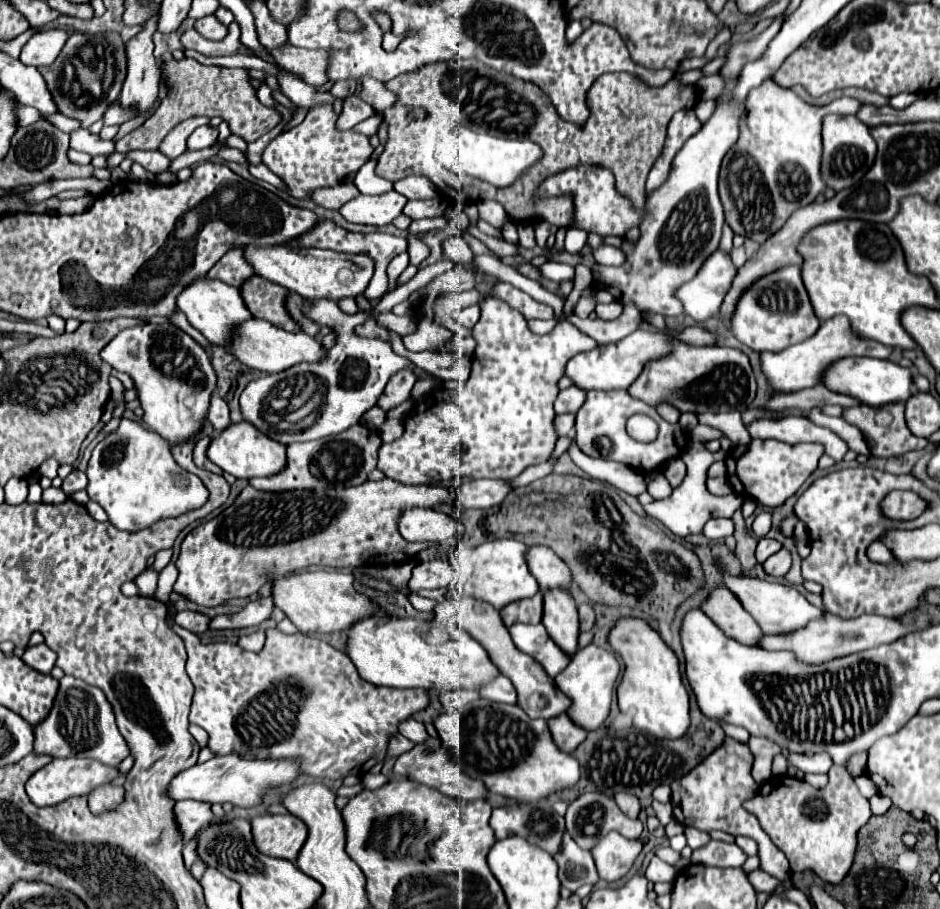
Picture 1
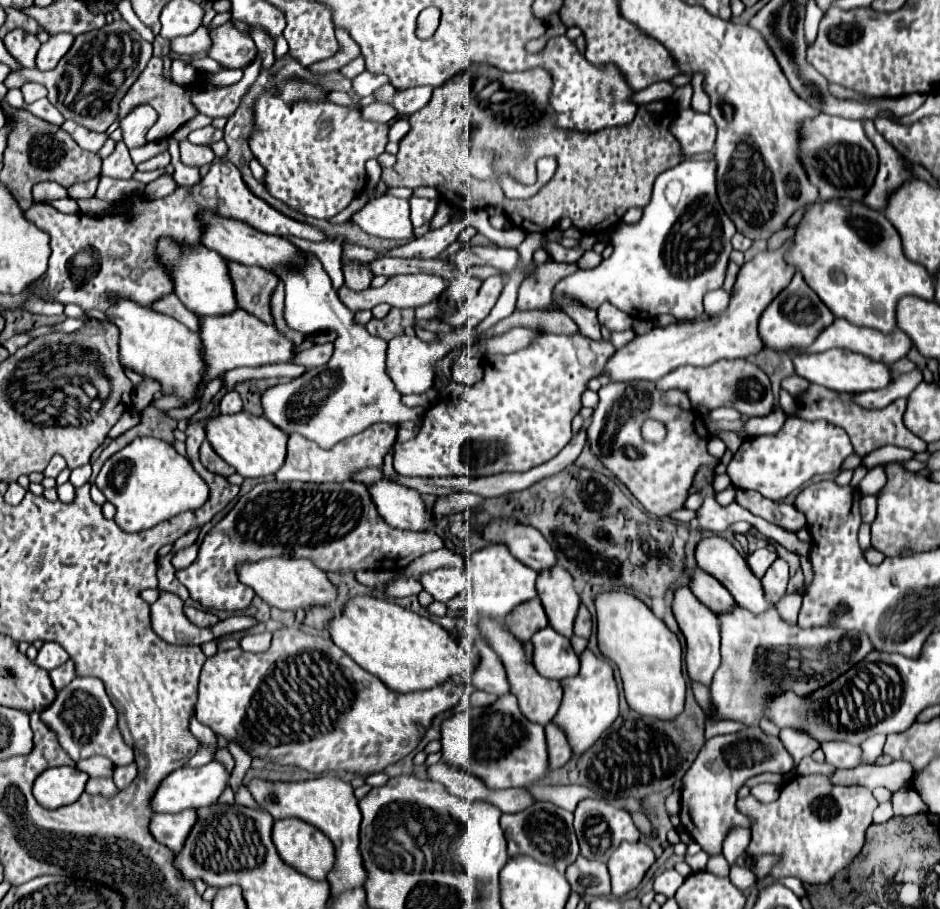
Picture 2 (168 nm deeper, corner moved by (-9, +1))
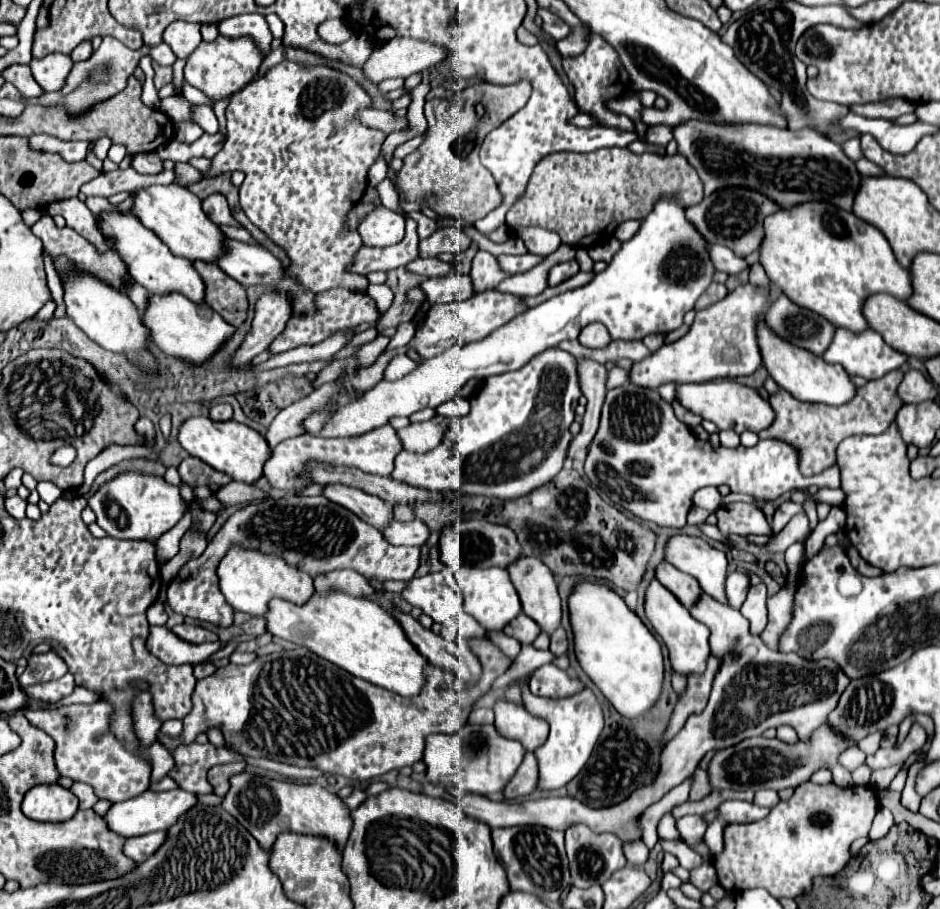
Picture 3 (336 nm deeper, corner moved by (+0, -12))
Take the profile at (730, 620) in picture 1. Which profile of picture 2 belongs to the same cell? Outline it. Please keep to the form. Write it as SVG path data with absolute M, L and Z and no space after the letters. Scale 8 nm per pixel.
M695 568L689 588L695 594L695 598L699 602L703 602L707 608L711 608L713 612L729 610L735 604L733 596L727 592L727 588L721 582L717 582L711 574L703 572L701 568Z

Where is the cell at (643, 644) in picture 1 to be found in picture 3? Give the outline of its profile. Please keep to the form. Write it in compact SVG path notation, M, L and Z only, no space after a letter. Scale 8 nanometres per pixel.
M594 583L578 585L568 599L568 609L570 609L572 629L574 629L574 649L584 673L598 685L598 689L604 693L604 697L614 705L614 709L622 717L634 719L650 711L662 693L664 657L662 657L660 643L640 621L640 617L632 613L624 603L624 599L618 593L614 593L610 587L594 585Z

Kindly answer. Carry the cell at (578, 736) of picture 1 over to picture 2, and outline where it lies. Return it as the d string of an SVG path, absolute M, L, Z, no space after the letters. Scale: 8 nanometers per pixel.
M555 724L545 726L545 738L547 738L547 754L549 754L549 770L557 770L571 758L571 748L567 744L567 738L563 738L563 732L555 728Z

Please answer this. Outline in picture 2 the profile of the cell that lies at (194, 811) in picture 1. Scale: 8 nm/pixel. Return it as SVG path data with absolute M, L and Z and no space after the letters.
M195 810L177 814L159 814L151 818L149 832L159 844L167 846L173 852L179 852L179 848L183 848L187 832L191 830L191 824L195 824Z

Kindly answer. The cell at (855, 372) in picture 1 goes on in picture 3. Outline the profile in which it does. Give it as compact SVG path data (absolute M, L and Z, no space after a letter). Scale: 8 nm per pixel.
M764 323L758 325L758 343L760 343L762 359L770 377L796 399L812 401L812 403L826 403L826 405L844 405L850 399L854 399L854 393L858 391L858 387L852 383L850 375L846 373L842 365L830 365L822 357L806 349L788 345L788 341L782 341L774 333L770 333L770 329Z

